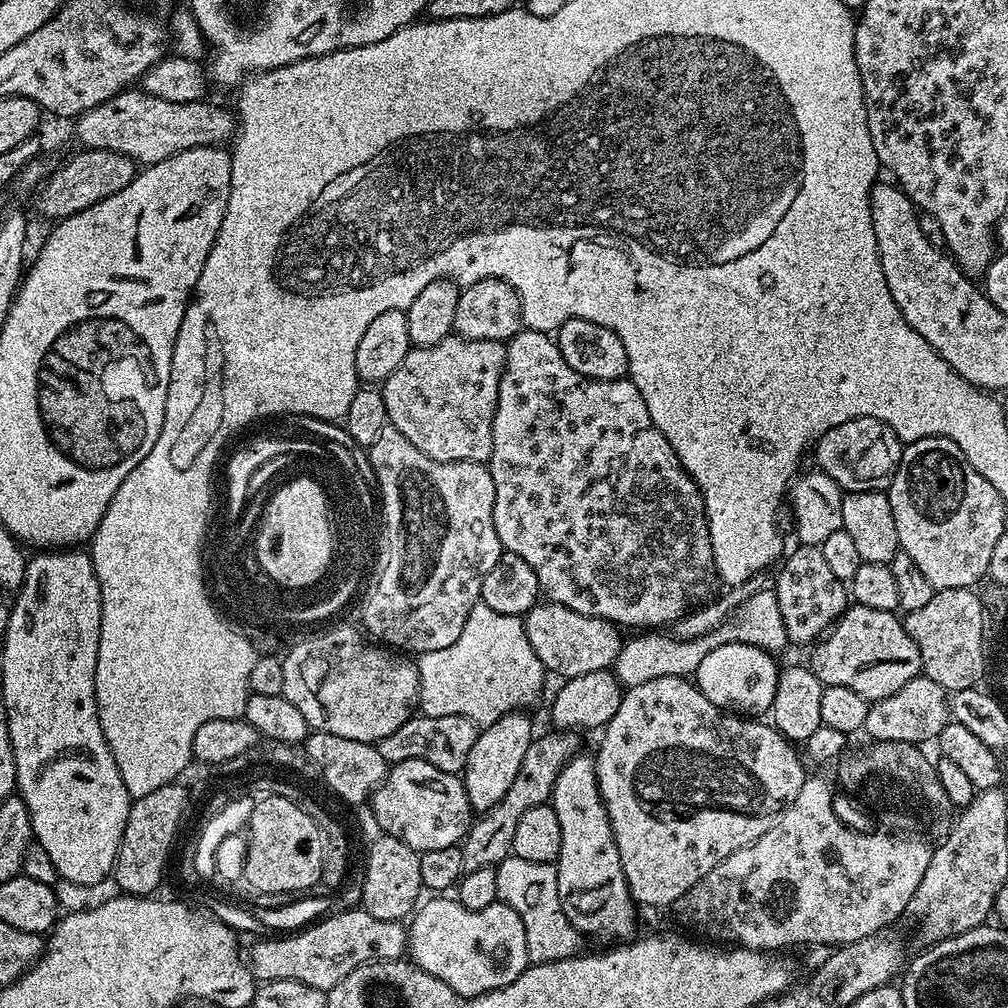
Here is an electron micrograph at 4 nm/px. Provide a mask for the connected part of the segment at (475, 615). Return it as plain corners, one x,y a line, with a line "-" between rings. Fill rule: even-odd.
479,603
470,610
470,618
466,618
466,626
462,626
462,634
458,634
458,642
446,646
446,650
434,650
423,653
419,657
420,699
418,708
425,716
461,716
471,720
477,726
487,726
498,722
508,712
524,710
540,696
544,688
546,670
534,654
534,646
530,646
530,638
524,629
524,621
519,616
498,614
498,610
490,610
490,606

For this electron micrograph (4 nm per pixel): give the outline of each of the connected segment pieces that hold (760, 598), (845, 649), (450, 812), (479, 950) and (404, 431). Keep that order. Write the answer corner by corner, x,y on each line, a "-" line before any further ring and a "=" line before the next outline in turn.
764,587
746,602
742,602
732,615
712,631
696,637
694,640
678,640
671,634
661,635
658,630
650,630
645,634
636,634
633,640
623,641
620,653
614,665
614,671
621,685
631,686
642,682
654,682
654,678
667,676
691,677
698,670
702,658
723,644
749,644
758,646
773,654
780,654
790,641
786,634
786,622
782,622
782,610
778,610
778,598
771,587
=
853,603
844,609
840,619
832,625
830,631
811,649
810,667
814,675
826,686
846,686
854,690
854,694
862,694
869,702
890,698
910,678
921,675
920,655
918,646
914,646
914,638
904,628
903,619
896,612
874,610
870,606
=
421,760
391,765
384,781
372,791
371,804
372,816
380,827
379,831
406,842
406,846
419,853
457,847
468,835
474,819
463,779
=
455,898
428,899
432,900
425,899
415,909
407,925
407,955
416,967
446,982
446,986
450,986
450,990
454,990
462,998
481,996
483,992
493,992
502,986
510,986
510,982
514,982
518,974
522,974
530,967
526,954
526,930
522,926
522,918
518,918
518,914
510,910
510,906
497,902
486,906
486,910
471,912
=
455,334
434,346
409,347
398,370
382,381
389,425
432,460
487,462
505,356
501,341
464,340

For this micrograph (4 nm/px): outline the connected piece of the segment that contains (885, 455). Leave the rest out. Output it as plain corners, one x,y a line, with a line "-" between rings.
854,418
826,430
815,441
815,466
821,473
828,475
843,489
849,492
884,492
892,485
894,474
900,465
902,441
896,437
896,431
878,418

